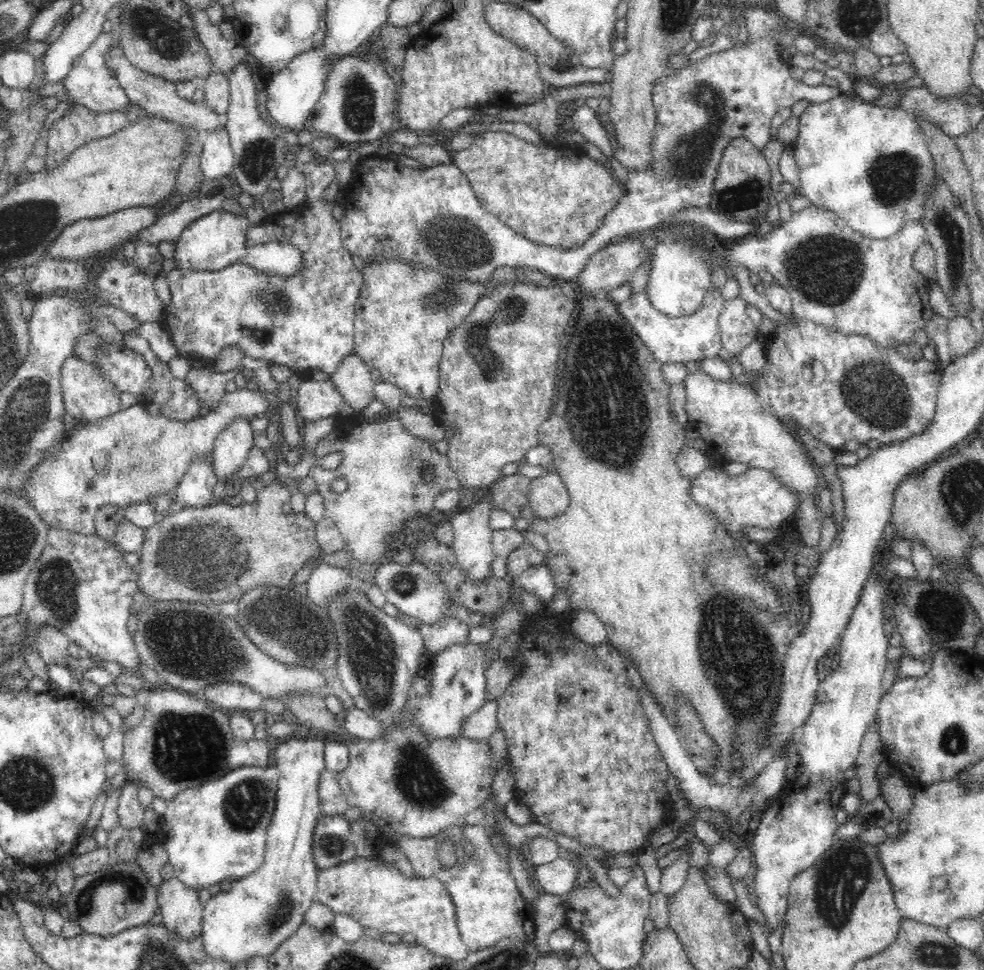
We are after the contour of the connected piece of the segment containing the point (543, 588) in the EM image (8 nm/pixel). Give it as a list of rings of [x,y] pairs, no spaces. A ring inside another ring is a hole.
[[[546,564],[522,569],[516,578],[516,583],[526,590],[526,593],[540,597],[543,604],[548,604],[558,590],[553,583],[552,572]]]

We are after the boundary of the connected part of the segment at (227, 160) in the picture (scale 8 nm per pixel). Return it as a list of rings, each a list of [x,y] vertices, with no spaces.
[[[227,125],[214,133],[204,133],[200,169],[203,179],[216,179],[231,174],[234,156]]]

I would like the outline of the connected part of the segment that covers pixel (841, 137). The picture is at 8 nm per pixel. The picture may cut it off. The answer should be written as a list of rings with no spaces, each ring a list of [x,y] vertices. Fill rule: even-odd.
[[[839,94],[832,97],[832,100],[813,101],[810,106],[799,117],[799,136],[794,142],[792,148],[800,172],[800,180],[798,189],[802,190],[801,194],[808,198],[813,205],[820,208],[831,209],[836,216],[847,221],[847,223],[856,231],[867,238],[873,240],[887,240],[896,233],[901,226],[901,222],[905,219],[917,220],[921,222],[921,204],[925,200],[925,192],[928,192],[928,186],[934,182],[936,178],[937,166],[934,162],[932,154],[927,148],[927,140],[922,128],[912,116],[906,113],[906,110],[900,108],[886,108],[886,106],[872,106],[870,101],[864,101],[860,97],[850,99]]]

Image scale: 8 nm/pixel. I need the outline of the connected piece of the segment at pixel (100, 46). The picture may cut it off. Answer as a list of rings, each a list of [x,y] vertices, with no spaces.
[[[108,33],[100,34],[72,62],[72,70],[66,75],[62,83],[69,93],[69,96],[73,99],[74,104],[84,106],[85,108],[93,110],[93,112],[102,112],[103,114],[117,112],[126,115],[126,117],[130,117],[133,114],[133,110],[135,110],[136,104],[132,103],[126,97],[126,93],[120,87],[116,76],[112,77],[111,72],[108,72],[108,68],[104,66],[104,53],[110,41],[112,41],[112,35],[108,35]]]

